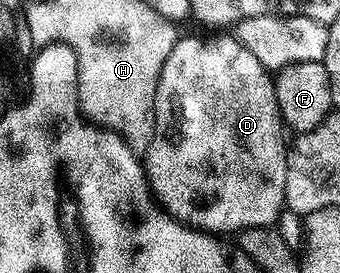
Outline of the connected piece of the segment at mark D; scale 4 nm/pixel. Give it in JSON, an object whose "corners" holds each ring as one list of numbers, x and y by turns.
{"corners":[[224,34,215,35,218,36,215,40,201,40,198,36,188,40,175,39,174,49,170,51,164,66,160,70,160,78,156,86,156,98,154,99,154,133,150,143,144,149,146,183,150,185,154,199,175,220,181,220,183,224,207,234,238,232,241,228,262,228,265,224,270,223,273,225,284,211,286,198,287,149,284,144,282,148,284,125,282,117,278,115,274,80,266,67,255,56,251,56,243,45,232,40,230,42,222,35]]}

